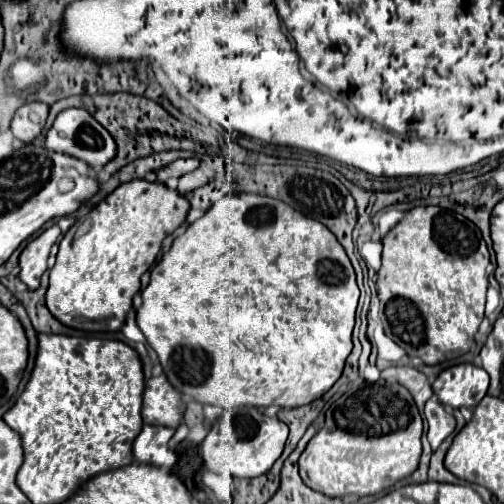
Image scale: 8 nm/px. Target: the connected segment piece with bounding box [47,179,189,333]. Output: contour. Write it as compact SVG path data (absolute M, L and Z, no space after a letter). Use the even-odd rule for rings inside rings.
M135 179L129 183L121 183L83 219L77 219L77 223L71 225L71 229L63 235L57 261L49 271L47 307L53 317L59 319L63 325L81 331L119 331L123 327L127 311L131 309L131 299L141 287L139 277L155 261L157 253L161 251L163 239L185 221L187 211L189 201L159 181Z

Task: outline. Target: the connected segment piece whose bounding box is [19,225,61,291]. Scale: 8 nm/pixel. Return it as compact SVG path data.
M53 225L49 229L45 229L39 237L35 237L33 241L27 243L27 247L21 251L19 255L19 279L33 291L39 287L41 275L47 269L47 257L49 251L53 247L53 243L57 241L57 237L61 235L59 227Z

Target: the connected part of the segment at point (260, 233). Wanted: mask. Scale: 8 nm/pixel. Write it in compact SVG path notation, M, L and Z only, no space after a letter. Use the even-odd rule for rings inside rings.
M237 193L237 195L227 195L219 199L201 219L191 223L183 235L173 239L171 249L165 251L159 265L153 267L151 281L143 289L141 295L143 295L143 303L137 309L137 325L143 331L149 347L157 353L163 365L163 373L169 379L169 383L179 393L191 395L199 403L217 405L221 409L233 409L233 407L243 407L243 405L253 405L253 407L307 405L319 399L323 393L327 393L335 385L335 381L341 377L341 371L345 367L345 359L349 357L353 349L351 333L355 325L359 289L355 283L355 271L351 267L349 257L345 255L345 249L341 247L341 243L337 243L337 239L333 239L333 233L325 225L301 215L287 203L273 197Z

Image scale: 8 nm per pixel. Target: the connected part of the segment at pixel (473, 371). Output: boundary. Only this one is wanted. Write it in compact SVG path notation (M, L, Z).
M459 363L447 367L433 381L433 389L439 401L453 409L457 407L473 409L485 397L487 387L489 375L483 371L483 367L477 367L473 363Z

